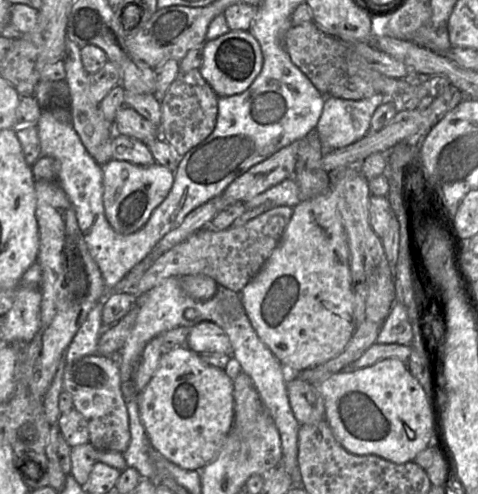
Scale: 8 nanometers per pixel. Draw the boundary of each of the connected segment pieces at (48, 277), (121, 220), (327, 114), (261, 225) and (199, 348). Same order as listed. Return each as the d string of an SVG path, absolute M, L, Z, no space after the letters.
M39 180L35 181L35 191L40 236L37 261L43 276L41 326L29 343L24 374L31 398L43 403L64 353L107 290L102 273L89 253L79 228L75 209L64 189L57 181Z
M110 160L102 168L103 203L105 215L112 228L123 235L141 229L153 211L165 200L174 180L175 172L157 162L139 166L127 161Z
M380 93L362 100L325 96L323 111L315 129L324 149L344 148L365 137L376 109L392 100Z
M278 206L239 227L229 227L225 230L209 228L198 230L183 242L158 256L134 286L133 295L139 297L167 278L190 274L210 276L220 287L239 293L264 266L278 245L292 215L292 207Z
M204 320L191 327L187 347L200 353L232 355L232 345L227 333L217 324Z

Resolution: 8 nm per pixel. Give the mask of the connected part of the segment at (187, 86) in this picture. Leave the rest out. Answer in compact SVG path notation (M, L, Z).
M200 69L179 72L160 105L162 110L160 134L181 158L198 146L214 131L218 119L219 96L205 81Z

